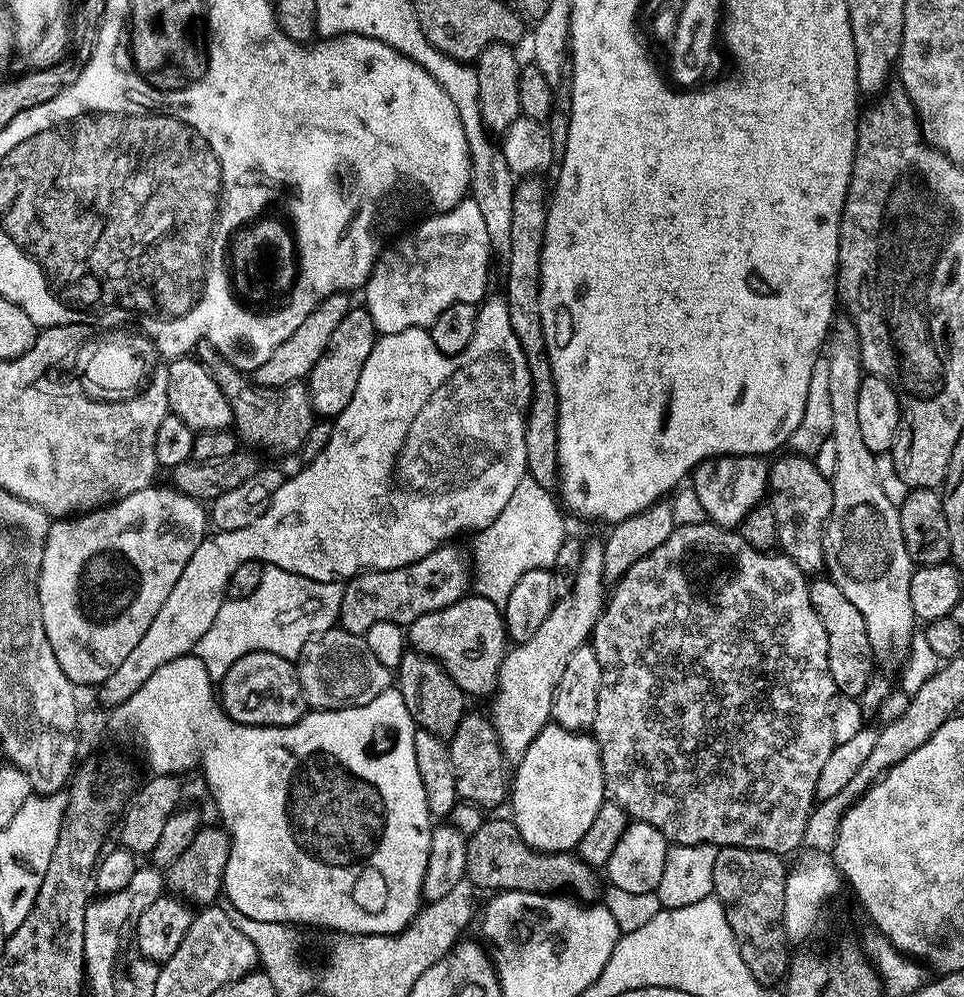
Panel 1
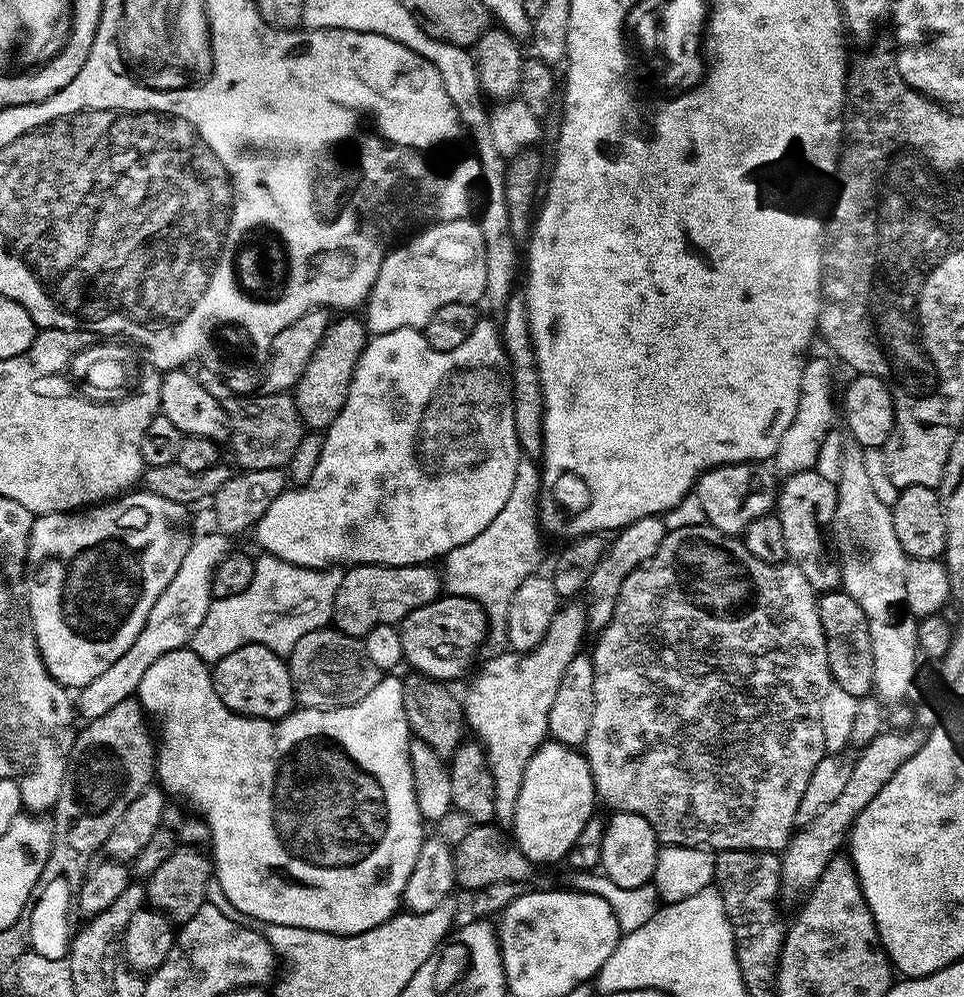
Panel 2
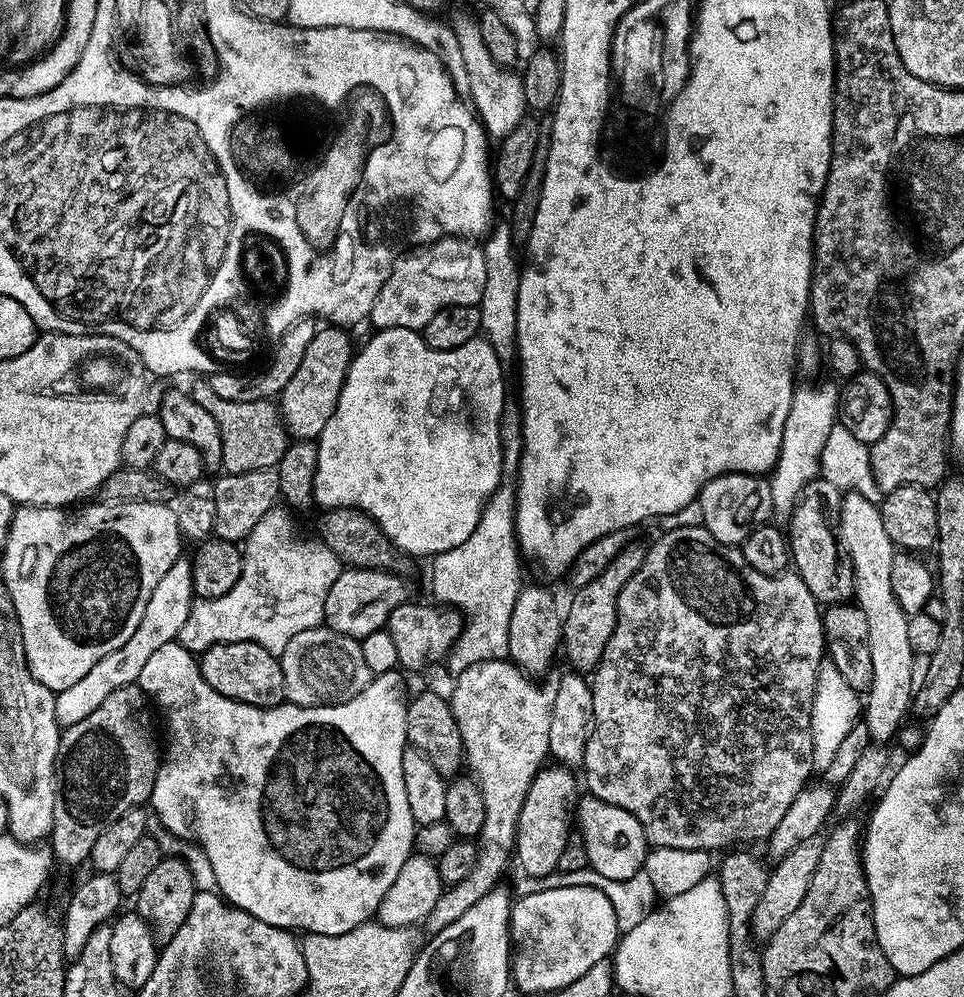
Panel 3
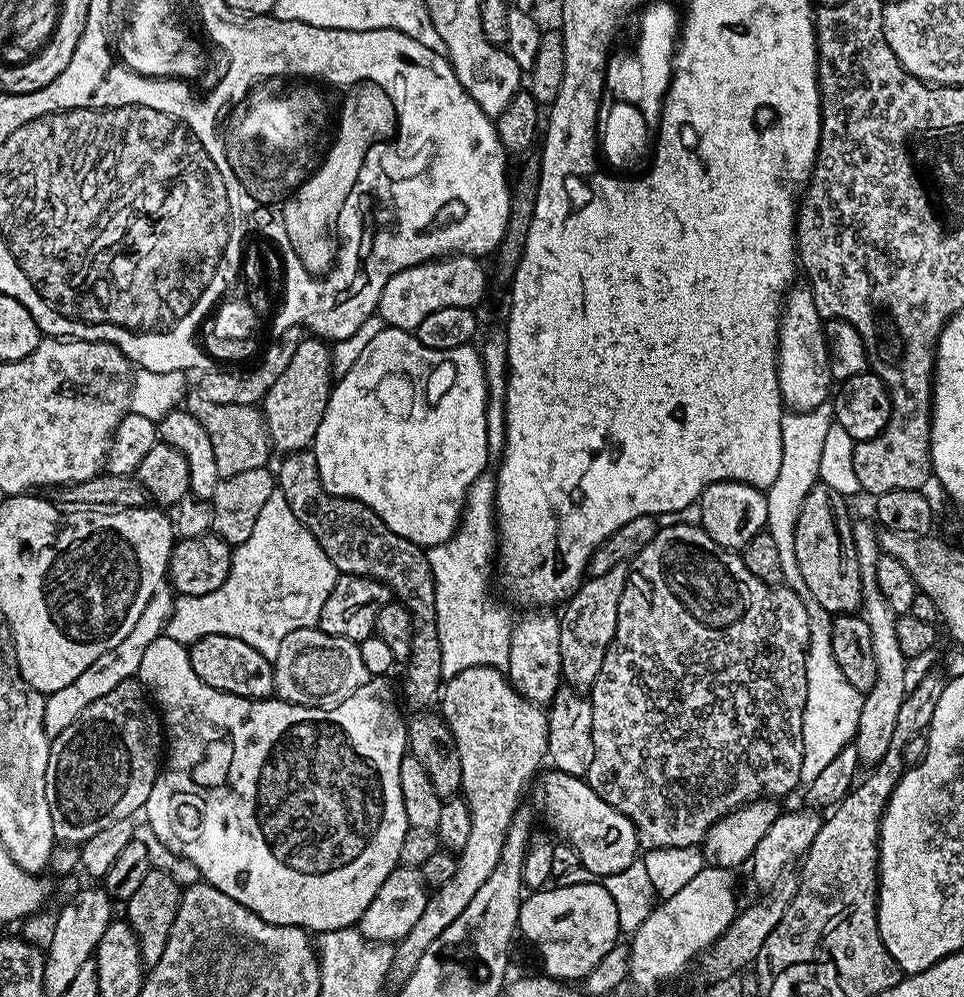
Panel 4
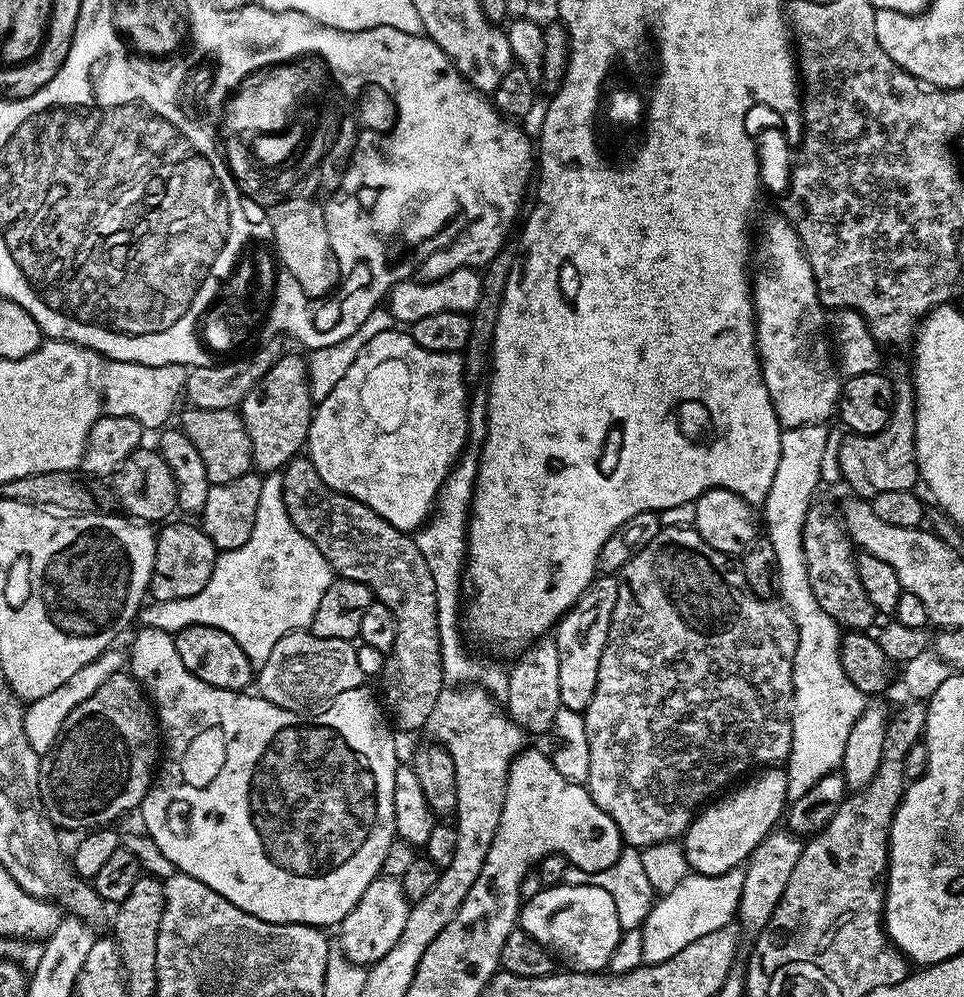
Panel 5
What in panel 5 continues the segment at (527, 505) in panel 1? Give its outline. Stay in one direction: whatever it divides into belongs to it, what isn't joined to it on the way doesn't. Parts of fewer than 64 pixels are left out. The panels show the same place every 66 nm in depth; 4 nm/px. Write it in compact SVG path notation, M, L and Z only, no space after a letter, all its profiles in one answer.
M466 460L457 463L434 504L434 515L415 533L417 546L426 558L427 565L437 586L438 626L441 634L442 670L445 681L452 686L464 686L476 682L484 668L460 645L460 628L456 625L456 615L460 612L460 572L466 568L466 525L470 519L472 494L476 486L475 463Z

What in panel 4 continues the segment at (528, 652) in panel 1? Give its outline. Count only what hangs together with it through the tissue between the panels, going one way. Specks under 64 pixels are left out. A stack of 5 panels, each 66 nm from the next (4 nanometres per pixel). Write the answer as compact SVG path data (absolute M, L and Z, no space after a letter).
M474 666L470 670L462 670L458 674L447 677L446 683L442 688L442 715L444 721L450 726L450 730L454 734L456 739L456 745L458 746L458 754L462 758L462 795L465 800L468 801L470 806L470 835L466 841L466 846L458 853L458 859L456 862L456 869L454 870L454 878L450 878L450 882L446 882L446 886L435 889L429 895L426 902L426 908L423 911L418 922L411 927L408 936L402 937L394 948L394 955L392 957L392 970L393 973L400 978L407 978L409 974L414 970L414 966L418 966L418 961L422 959L422 954L426 954L426 950L434 942L434 938L438 938L438 934L442 934L442 930L446 930L446 926L454 923L454 918L458 918L458 914L462 914L462 910L466 910L466 905L469 904L474 898L474 894L478 894L478 889L486 882L486 878L490 878L490 873L494 871L494 866L498 866L498 858L502 858L502 846L506 842L508 837L508 831L512 825L512 821L517 819L518 813L516 812L520 808L520 799L524 796L524 791L528 788L528 783L532 780L532 775L540 768L540 763L545 763L548 754L548 714L547 711L541 705L530 702L526 697L520 695L517 692L516 687L513 686L511 680L501 669L487 668L486 666Z

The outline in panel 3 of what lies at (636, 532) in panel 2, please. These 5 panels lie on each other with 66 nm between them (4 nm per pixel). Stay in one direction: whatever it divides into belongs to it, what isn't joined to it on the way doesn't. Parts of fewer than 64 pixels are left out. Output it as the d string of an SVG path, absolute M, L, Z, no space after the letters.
M640 542L628 544L594 582L586 582L586 586L575 589L571 594L568 612L562 616L562 652L568 655L573 669L581 674L591 673L600 664L602 654L606 650L606 642L610 642L610 634L614 634L614 626L618 618L618 598L630 582L630 578L639 570L644 561L645 545Z

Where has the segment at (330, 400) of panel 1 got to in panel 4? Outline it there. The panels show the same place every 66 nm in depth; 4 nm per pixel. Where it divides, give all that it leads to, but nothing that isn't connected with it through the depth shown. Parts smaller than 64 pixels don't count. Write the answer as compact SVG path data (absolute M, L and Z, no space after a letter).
M320 338L301 340L294 358L290 358L290 366L286 366L286 371L278 378L278 382L270 386L262 401L268 439L272 441L277 453L311 449L316 441L318 426L322 423L322 414L326 414L333 383L332 348Z

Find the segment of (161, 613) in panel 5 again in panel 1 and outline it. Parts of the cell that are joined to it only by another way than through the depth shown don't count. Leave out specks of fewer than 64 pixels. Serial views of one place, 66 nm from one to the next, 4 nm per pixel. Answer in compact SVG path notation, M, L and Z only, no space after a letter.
M265 567L262 582L254 594L237 600L225 599L218 610L218 618L214 618L210 630L196 643L194 654L202 666L206 666L214 682L223 680L228 668L251 652L269 652L295 661L314 637L337 627L343 593L343 583L318 582L302 578L302 574L290 574L290 570Z

